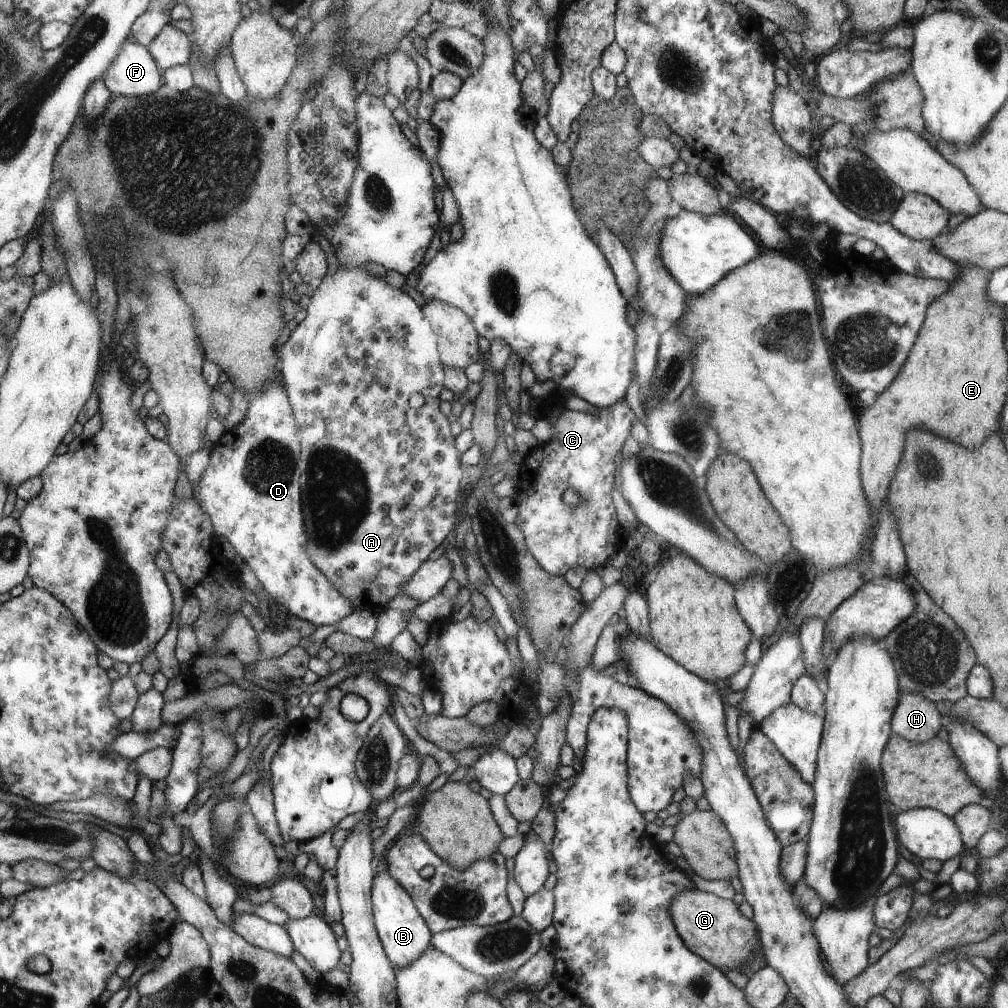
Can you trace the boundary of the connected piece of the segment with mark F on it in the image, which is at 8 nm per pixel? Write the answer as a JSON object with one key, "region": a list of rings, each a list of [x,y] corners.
{"region":[[[132,39],[126,40],[119,50],[119,56],[103,81],[114,97],[149,95],[164,84],[162,70],[148,47]]]}

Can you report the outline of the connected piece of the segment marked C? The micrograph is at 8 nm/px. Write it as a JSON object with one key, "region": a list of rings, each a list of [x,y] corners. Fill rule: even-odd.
{"region":[[[620,399],[614,405],[598,407],[596,412],[583,412],[564,409],[558,415],[551,415],[546,409],[543,418],[551,426],[550,440],[536,447],[528,456],[523,457],[519,466],[516,504],[518,514],[515,523],[523,530],[525,543],[532,556],[540,566],[551,575],[563,576],[574,566],[582,566],[587,571],[599,571],[606,566],[612,554],[625,546],[625,530],[620,528],[616,520],[616,510],[612,504],[614,490],[614,474],[616,474],[616,456],[622,450],[624,442],[631,437],[632,427],[637,418],[626,399]],[[568,489],[576,489],[581,496],[581,502],[575,507],[564,502],[563,494]]]}

